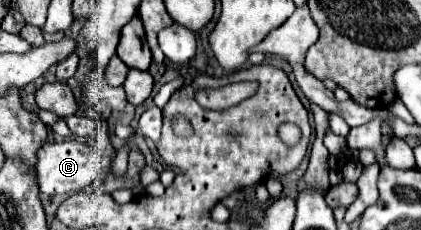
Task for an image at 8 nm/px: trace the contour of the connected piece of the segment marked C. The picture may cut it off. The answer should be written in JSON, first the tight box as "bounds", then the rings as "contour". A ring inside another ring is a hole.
{"bounds":[38,139,100,195],"contour":[[[66,139],[66,141],[54,141],[54,143],[44,143],[38,149],[38,185],[40,191],[46,195],[72,195],[78,193],[80,189],[88,187],[94,183],[100,175],[100,153],[92,149],[90,145],[76,141],[76,139]]]}

